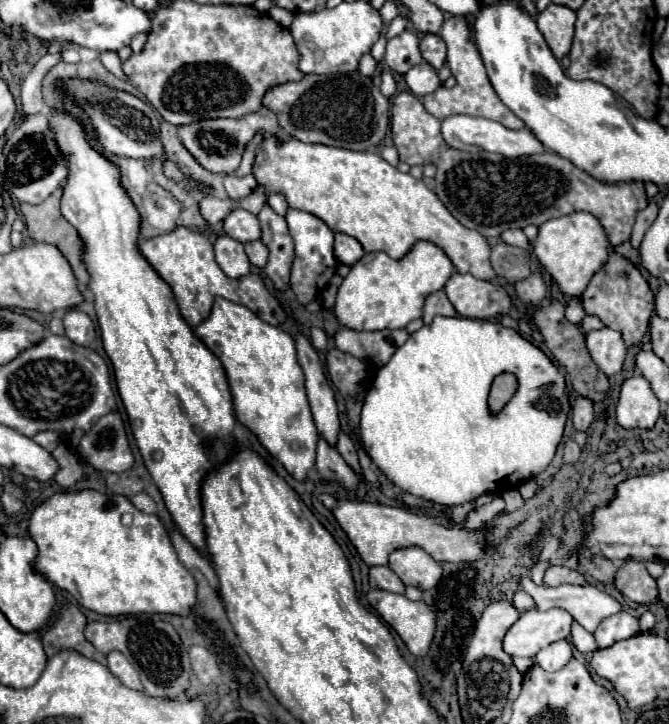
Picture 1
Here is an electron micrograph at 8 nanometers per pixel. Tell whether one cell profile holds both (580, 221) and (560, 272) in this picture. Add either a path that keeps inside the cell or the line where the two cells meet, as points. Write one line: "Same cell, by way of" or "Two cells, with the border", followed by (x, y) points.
Same cell, by way of (580, 248)

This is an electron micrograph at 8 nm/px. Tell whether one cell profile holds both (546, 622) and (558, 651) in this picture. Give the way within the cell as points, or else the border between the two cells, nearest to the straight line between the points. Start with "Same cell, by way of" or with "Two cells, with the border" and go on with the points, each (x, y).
Two cells, with the border (534, 659), (541, 648), (545, 648), (545, 646), (549, 646), (549, 644), (559, 640), (570, 640)

